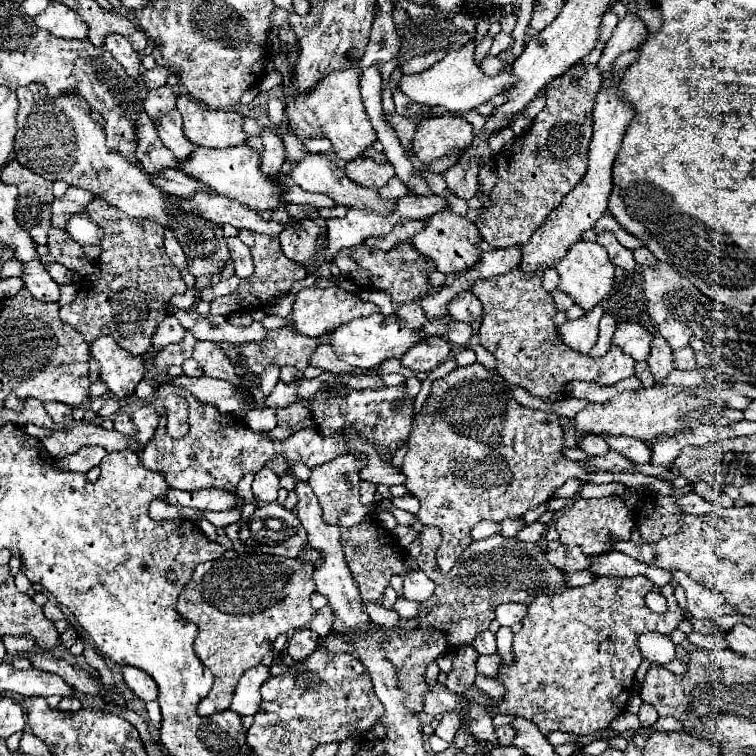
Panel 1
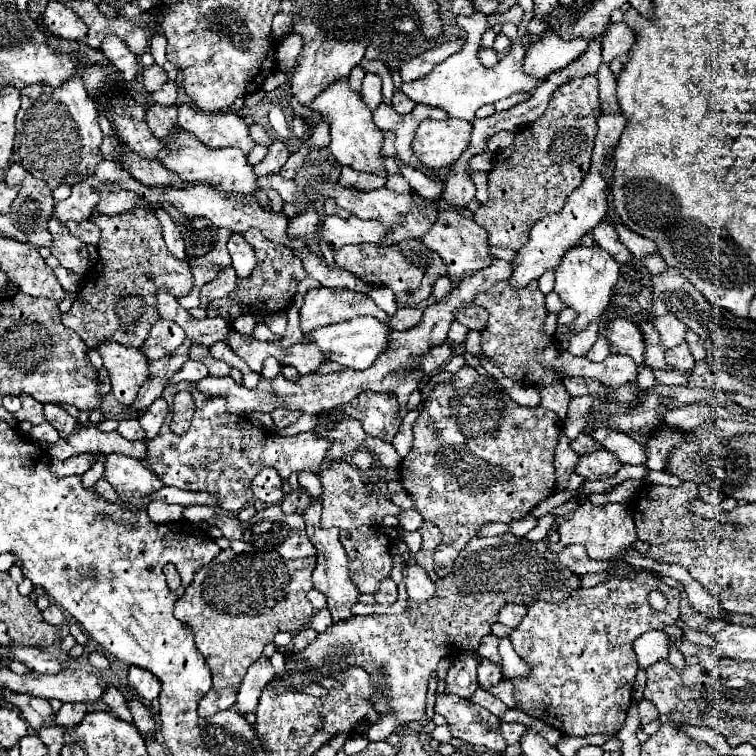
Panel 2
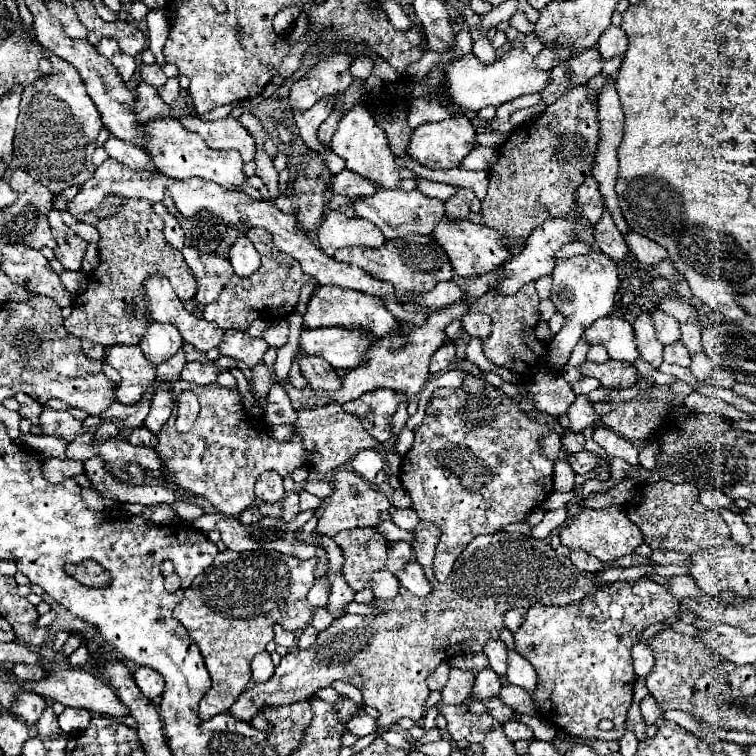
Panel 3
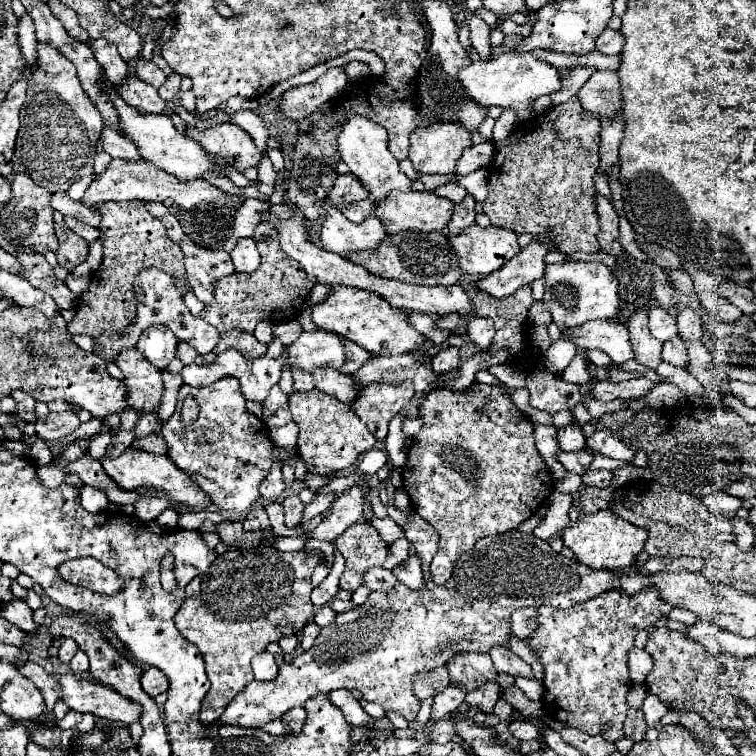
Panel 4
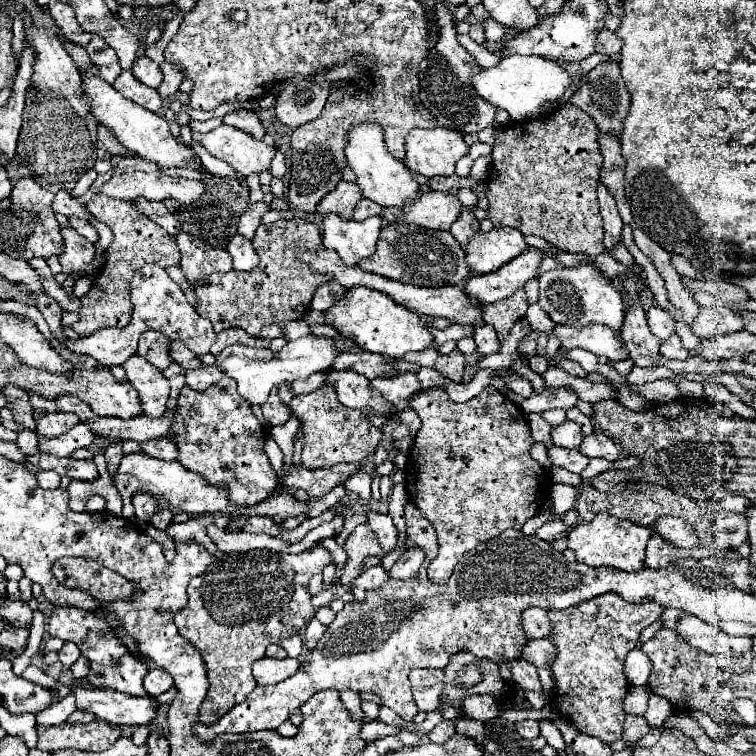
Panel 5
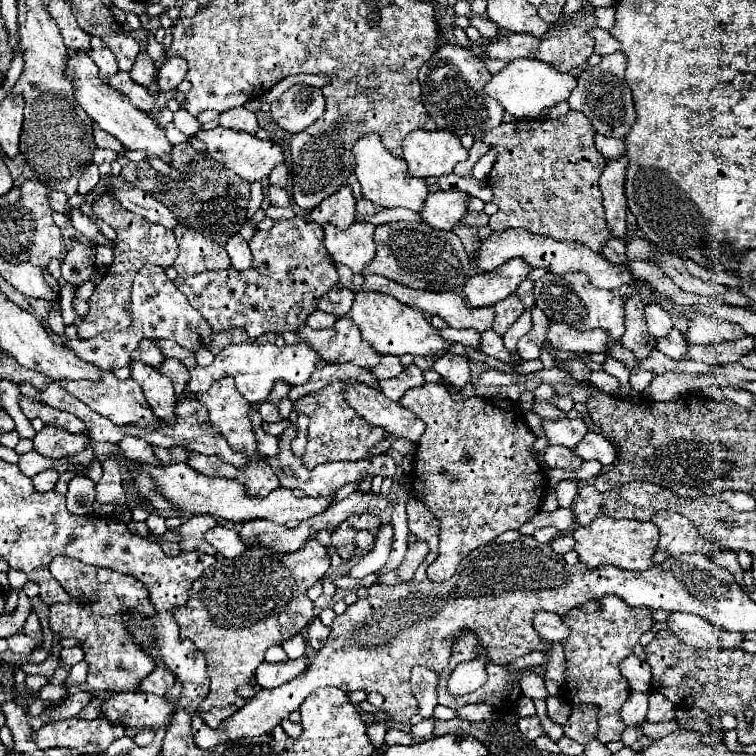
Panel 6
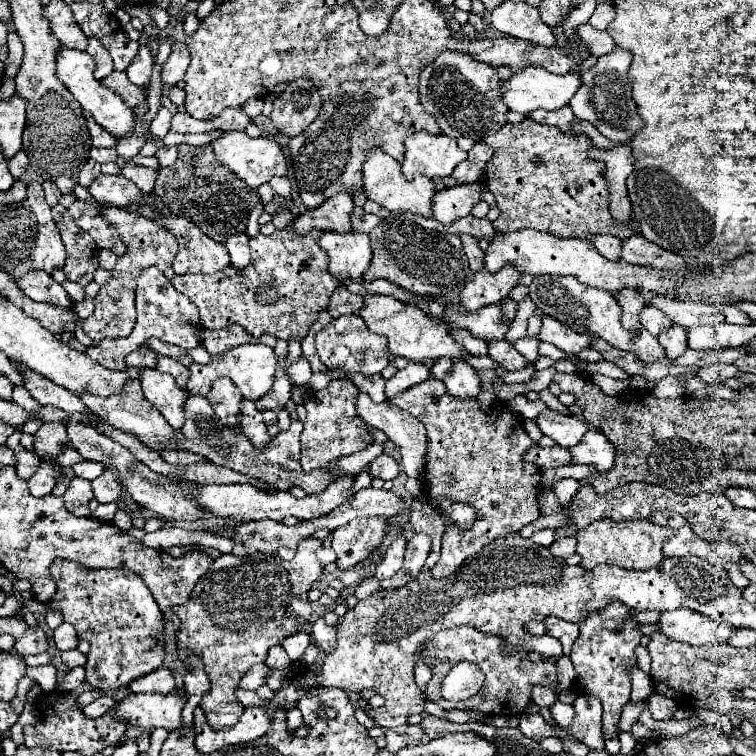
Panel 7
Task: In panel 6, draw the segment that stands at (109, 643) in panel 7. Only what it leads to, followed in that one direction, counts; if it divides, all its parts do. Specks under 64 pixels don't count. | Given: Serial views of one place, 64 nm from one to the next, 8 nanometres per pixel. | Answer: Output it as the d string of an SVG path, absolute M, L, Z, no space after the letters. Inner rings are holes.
M56 556L50 562L52 576L70 594L68 604L50 606L50 628L64 638L84 640L84 652L88 662L88 686L96 692L134 692L138 682L156 668L156 658L142 652L142 646L128 634L126 618L138 612L144 618L152 618L156 612L148 600L148 590L140 580L128 574L120 574L100 566L88 566L74 558Z

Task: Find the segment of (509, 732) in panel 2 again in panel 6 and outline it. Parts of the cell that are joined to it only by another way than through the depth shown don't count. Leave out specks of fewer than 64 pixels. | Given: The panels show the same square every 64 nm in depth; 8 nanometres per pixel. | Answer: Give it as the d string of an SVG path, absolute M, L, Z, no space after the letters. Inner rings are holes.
M538 716L520 718L520 720L518 720L518 728L520 728L520 732L522 732L528 740L536 740L538 736L544 736L544 734L546 734L544 728L542 728L542 724L540 724L540 720L538 720Z

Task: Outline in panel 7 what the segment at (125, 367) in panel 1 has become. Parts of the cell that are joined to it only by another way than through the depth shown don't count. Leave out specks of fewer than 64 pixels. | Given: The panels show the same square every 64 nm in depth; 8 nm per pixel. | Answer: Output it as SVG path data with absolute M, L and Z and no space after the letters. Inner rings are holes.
M142 368L140 382L146 400L160 410L172 428L180 430L184 426L184 400L188 400L188 392L174 384L172 376L150 368Z

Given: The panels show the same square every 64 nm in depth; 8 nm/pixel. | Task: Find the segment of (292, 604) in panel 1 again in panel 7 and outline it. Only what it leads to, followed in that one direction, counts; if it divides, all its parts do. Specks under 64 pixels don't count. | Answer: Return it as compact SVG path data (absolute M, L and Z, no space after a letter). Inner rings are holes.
M304 538L300 540L294 558L282 566L276 564L276 568L274 562L266 564L264 554L248 558L222 554L196 582L190 600L172 608L172 612L180 618L176 634L178 656L184 664L188 664L188 656L192 652L198 654L210 678L210 690L204 694L200 706L212 730L236 724L244 712L234 690L248 668L264 662L272 646L280 644L286 636L304 630L310 620L312 608L308 590L322 578L322 564L316 558L316 550L320 546L322 540ZM284 572L288 576L282 576Z

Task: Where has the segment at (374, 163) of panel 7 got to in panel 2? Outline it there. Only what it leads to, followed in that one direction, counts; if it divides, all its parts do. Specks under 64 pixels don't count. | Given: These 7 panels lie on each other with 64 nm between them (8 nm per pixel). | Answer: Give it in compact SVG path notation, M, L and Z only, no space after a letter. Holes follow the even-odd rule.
M338 80L330 84L320 96L316 96L316 100L312 100L312 104L308 104L308 108L320 110L322 120L330 122L330 134L332 134L330 150L342 166L352 166L354 170L360 170L360 172L386 176L384 156L380 154L384 132L374 124L372 112L364 104L364 100L348 88L348 80Z

